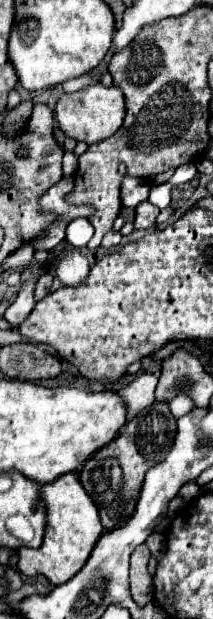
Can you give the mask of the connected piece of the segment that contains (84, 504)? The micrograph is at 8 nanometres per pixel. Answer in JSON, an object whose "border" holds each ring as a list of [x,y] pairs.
{"border":[[[64,474],[58,480],[44,484],[42,488],[44,488],[42,498],[48,510],[48,526],[46,526],[44,542],[38,550],[32,548],[18,550],[20,556],[18,570],[28,578],[44,576],[50,584],[58,586],[68,582],[72,576],[76,576],[76,572],[80,572],[80,568],[86,564],[92,548],[96,546],[96,540],[100,538],[102,524],[100,524],[98,508],[84,492],[82,484],[74,474]]]}

